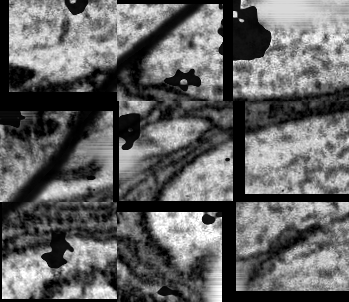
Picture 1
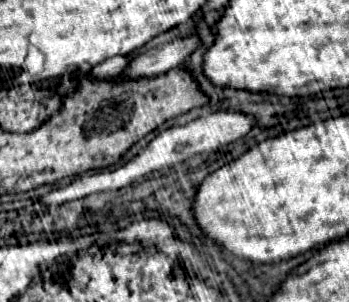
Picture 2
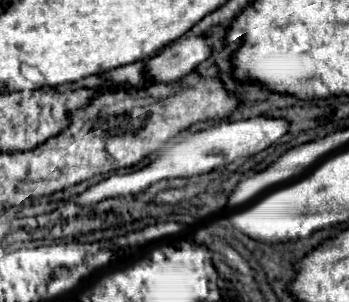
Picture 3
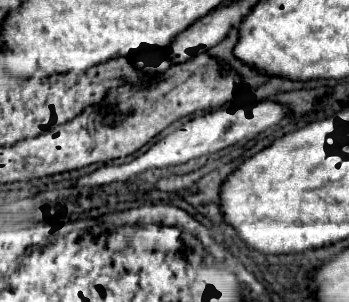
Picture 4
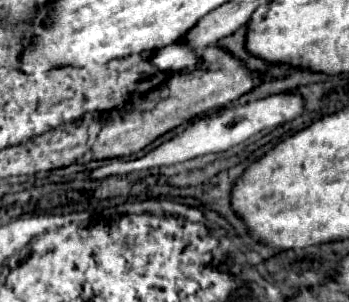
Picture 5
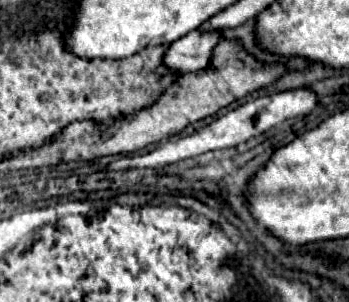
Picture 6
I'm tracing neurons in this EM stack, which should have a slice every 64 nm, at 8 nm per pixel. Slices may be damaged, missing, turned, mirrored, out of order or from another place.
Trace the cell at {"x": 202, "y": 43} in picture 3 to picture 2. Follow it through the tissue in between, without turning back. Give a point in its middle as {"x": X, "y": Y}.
{"x": 162, "y": 59}

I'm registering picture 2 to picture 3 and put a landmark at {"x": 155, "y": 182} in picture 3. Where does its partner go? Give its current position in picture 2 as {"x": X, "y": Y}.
{"x": 139, "y": 175}

